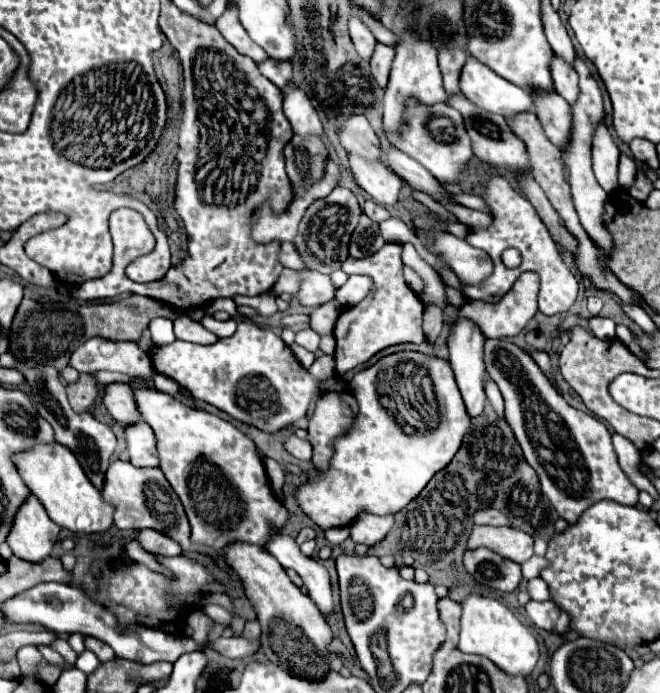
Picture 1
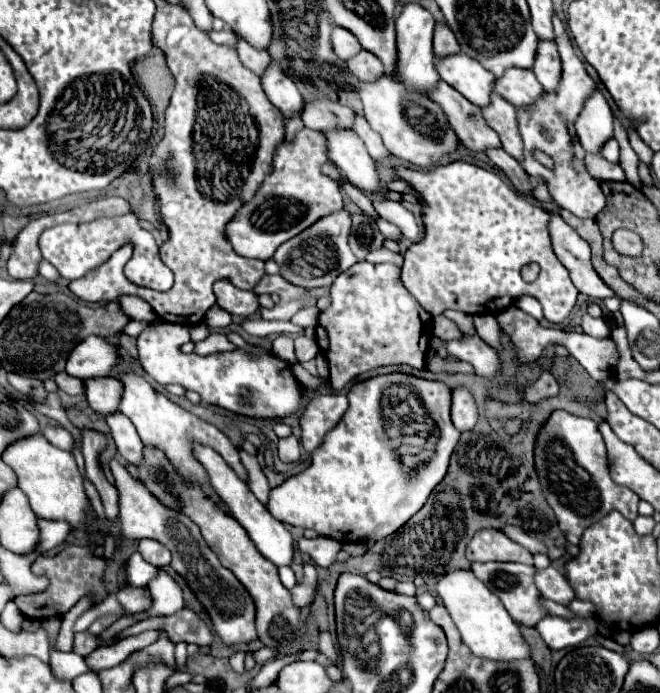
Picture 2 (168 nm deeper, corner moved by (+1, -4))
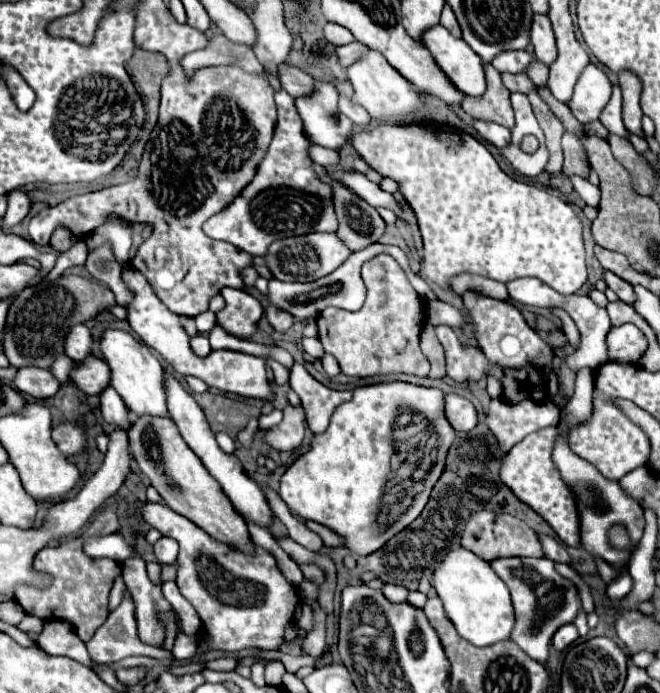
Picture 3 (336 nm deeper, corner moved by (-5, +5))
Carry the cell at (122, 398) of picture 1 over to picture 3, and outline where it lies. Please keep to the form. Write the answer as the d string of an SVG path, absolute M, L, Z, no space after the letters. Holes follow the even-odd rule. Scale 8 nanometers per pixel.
M90 357L82 361L82 365L74 367L72 381L86 395L100 395L110 385L110 367L104 359Z

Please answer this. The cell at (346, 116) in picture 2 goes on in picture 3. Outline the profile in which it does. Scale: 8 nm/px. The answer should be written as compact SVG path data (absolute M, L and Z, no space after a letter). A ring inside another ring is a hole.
M282 65L278 79L282 83L282 89L286 89L294 99L308 97L316 89L314 79L308 73L304 73L302 69L292 67L292 65Z

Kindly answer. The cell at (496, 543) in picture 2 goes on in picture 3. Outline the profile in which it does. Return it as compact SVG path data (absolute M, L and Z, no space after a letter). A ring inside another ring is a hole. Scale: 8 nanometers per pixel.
M478 511L466 523L462 533L462 547L476 553L484 561L494 561L500 557L544 557L536 531L532 531L524 521L512 515L494 515L490 511Z

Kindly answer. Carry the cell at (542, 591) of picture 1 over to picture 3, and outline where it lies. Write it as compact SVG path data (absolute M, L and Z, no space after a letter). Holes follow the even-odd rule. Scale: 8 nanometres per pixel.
M626 573L626 575L616 577L616 579L608 585L606 595L608 595L610 601L620 601L622 597L626 597L626 595L630 593L630 589L632 589L632 577Z

